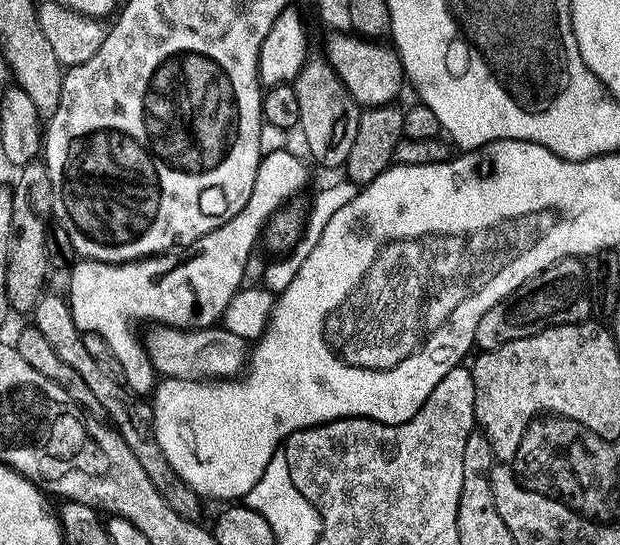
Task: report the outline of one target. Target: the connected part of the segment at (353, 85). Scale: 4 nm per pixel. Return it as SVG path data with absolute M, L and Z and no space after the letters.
M338 33L326 47L325 58L333 65L334 72L348 89L348 93L357 101L359 107L388 107L404 87L402 59L393 46L382 41L371 41L355 37L350 33Z

